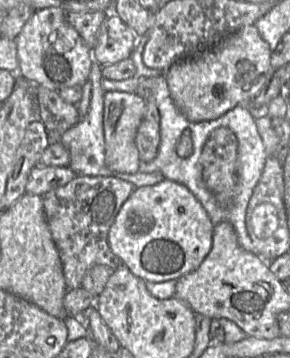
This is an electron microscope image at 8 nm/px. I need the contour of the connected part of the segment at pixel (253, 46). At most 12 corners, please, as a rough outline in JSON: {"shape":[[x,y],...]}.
{"shape":[[255,25],[173,63],[170,94],[190,121],[213,120],[272,76]]}

